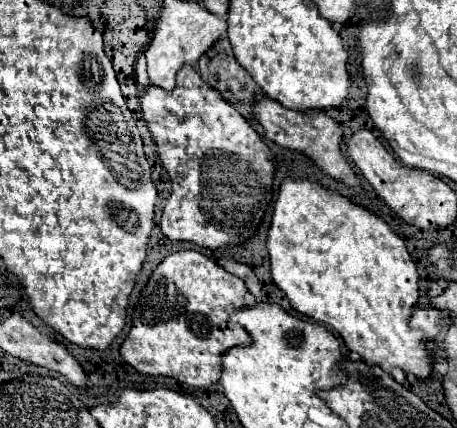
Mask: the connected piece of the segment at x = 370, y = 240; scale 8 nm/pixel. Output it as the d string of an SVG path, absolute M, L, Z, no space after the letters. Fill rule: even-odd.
M286 178L280 186L268 230L268 252L272 280L286 294L296 312L334 328L342 336L346 348L360 354L366 364L378 364L388 374L392 368L400 368L406 376L414 376L422 382L430 378L434 354L426 346L428 338L422 330L412 330L408 324L412 308L418 302L418 270L404 240L398 238L382 218L326 190L318 182Z

